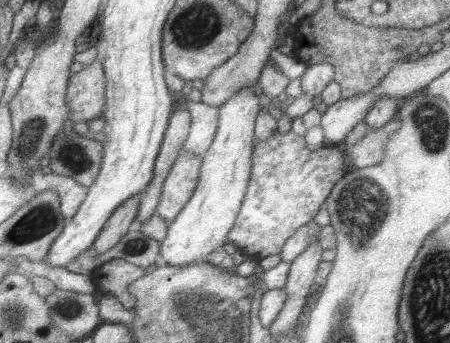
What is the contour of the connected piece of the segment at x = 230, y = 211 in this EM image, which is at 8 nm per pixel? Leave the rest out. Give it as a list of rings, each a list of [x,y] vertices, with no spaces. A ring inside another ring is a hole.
[[[243,86],[239,90],[235,90],[235,94],[225,100],[225,104],[219,106],[219,122],[217,122],[217,134],[213,138],[213,144],[209,146],[209,150],[201,156],[201,172],[199,172],[199,182],[197,188],[193,192],[193,196],[189,198],[189,202],[185,204],[185,208],[181,208],[181,212],[175,216],[175,220],[169,224],[167,228],[167,236],[163,238],[161,250],[159,250],[159,260],[161,264],[171,264],[173,268],[183,268],[187,264],[201,264],[207,262],[209,254],[219,250],[225,242],[227,242],[227,234],[235,224],[235,218],[241,210],[247,186],[249,186],[249,176],[251,176],[251,156],[253,156],[253,126],[255,126],[255,118],[263,112],[265,100],[259,94],[259,90],[255,86]]]

